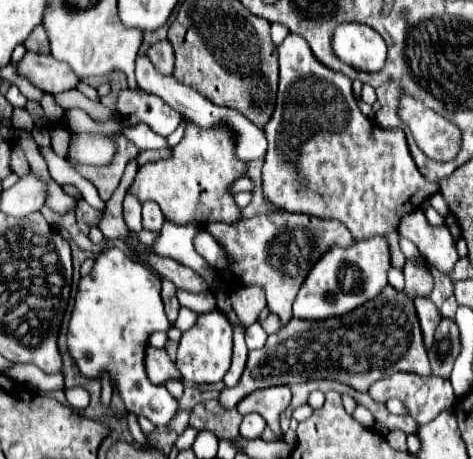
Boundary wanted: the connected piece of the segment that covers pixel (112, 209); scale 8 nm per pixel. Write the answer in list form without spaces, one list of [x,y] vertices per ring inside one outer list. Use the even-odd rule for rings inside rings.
[[[137,159],[131,160],[126,166],[126,172],[124,172],[124,178],[120,182],[120,186],[116,188],[116,194],[112,194],[112,198],[106,202],[106,212],[102,214],[102,222],[98,224],[98,228],[102,230],[104,238],[108,240],[124,240],[126,238],[126,222],[122,218],[122,200],[126,196],[126,190],[128,186],[132,184],[132,178],[136,176],[138,165]]]

